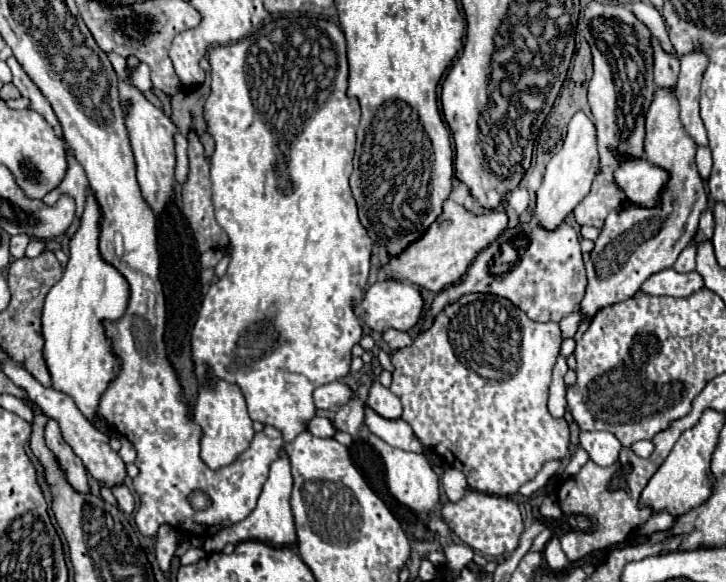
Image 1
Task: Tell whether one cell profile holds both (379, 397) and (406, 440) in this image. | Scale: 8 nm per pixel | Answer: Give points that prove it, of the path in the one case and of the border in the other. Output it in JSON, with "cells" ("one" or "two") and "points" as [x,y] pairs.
{"cells":"two","points":[[367,406],[374,409],[374,411],[376,411],[378,415],[386,417],[386,419],[401,418]]}

